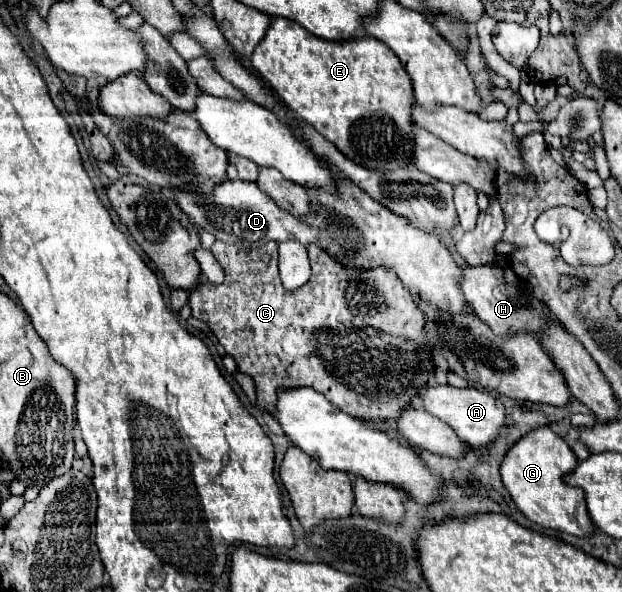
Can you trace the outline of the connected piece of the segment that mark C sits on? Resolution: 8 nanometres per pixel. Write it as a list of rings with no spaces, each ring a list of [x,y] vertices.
[[[215,242],[211,252],[225,272],[225,282],[213,284],[205,280],[193,288],[189,292],[191,314],[211,328],[225,352],[237,362],[237,370],[253,378],[257,404],[267,412],[275,410],[277,388],[311,386],[349,416],[361,420],[391,420],[427,384],[427,372],[433,372],[433,364],[427,346],[423,346],[425,318],[393,270],[359,270],[359,276],[353,276],[321,252],[317,244],[309,244],[311,278],[297,290],[285,290],[277,270],[277,242],[253,246],[253,250]]]

